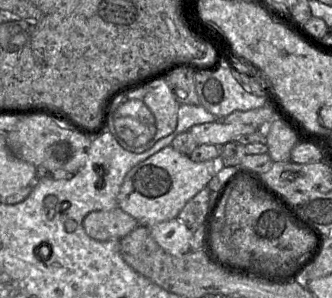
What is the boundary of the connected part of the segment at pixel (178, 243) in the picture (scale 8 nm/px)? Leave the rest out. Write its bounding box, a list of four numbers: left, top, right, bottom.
[149,218,191,256]

